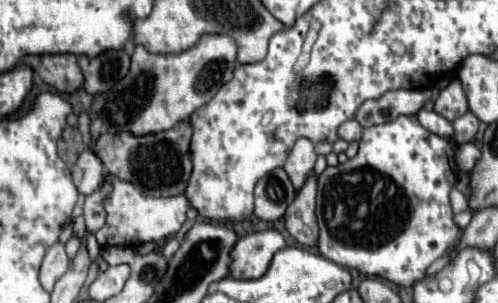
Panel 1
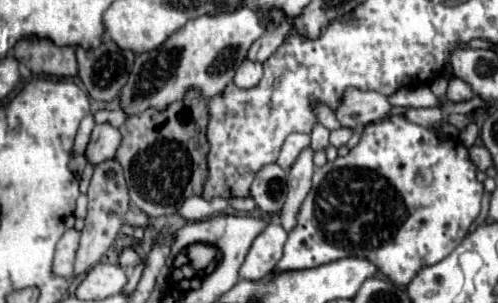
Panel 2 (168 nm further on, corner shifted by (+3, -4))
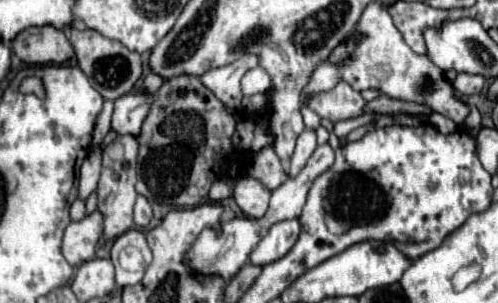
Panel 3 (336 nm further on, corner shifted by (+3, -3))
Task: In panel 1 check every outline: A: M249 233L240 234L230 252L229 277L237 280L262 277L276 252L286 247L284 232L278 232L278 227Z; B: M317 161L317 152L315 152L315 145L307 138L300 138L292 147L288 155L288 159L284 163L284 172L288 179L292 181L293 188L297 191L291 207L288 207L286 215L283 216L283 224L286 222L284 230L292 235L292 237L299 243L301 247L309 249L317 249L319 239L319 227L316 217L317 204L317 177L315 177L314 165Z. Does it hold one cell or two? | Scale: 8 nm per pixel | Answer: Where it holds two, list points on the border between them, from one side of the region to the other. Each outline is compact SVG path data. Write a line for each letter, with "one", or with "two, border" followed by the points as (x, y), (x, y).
A: one
B: two, border (313, 173), (307, 178), (299, 191)

